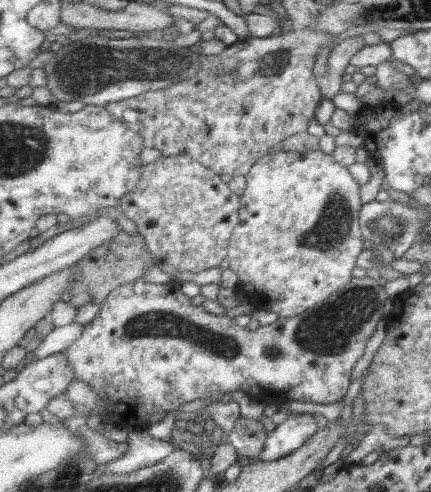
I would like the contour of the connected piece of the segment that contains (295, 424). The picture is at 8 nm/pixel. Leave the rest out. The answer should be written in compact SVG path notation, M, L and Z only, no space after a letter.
M299 413L280 420L267 437L260 461L277 461L300 449L319 430L315 415Z

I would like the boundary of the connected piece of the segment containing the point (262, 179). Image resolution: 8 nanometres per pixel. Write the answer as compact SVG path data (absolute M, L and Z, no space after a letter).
M320 149L308 151L281 150L277 153L269 153L261 158L260 161L257 161L257 164L253 166L246 178L248 186L242 195L240 225L237 225L236 230L233 232L228 255L229 268L239 277L236 292L241 293L244 297L248 297L255 310L262 309L263 311L275 312L280 319L300 316L307 310L313 309L319 302L329 298L337 290L341 290L345 288L345 285L349 285L353 281L353 270L357 266L359 254L365 250L363 242L366 240L360 225L360 215L364 209L364 203L361 199L362 186L351 176L351 172L347 170L347 167L337 162L332 154L322 152Z

